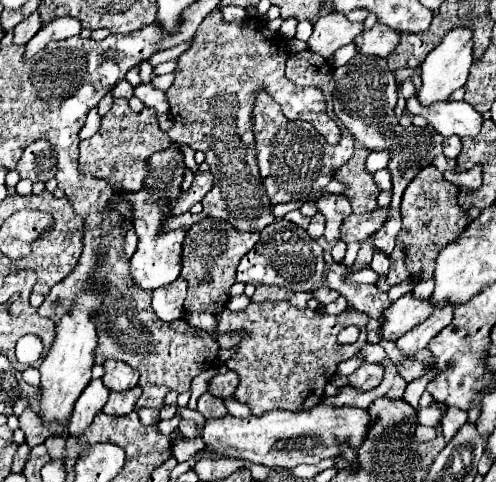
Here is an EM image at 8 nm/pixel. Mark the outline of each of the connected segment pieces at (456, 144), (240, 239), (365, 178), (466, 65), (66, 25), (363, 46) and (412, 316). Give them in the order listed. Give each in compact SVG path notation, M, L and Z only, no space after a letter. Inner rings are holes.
M458 136L444 138L444 156L446 156L446 158L456 160L456 158L458 158L458 154L460 154L460 150L462 150L462 142L460 142L460 138L458 138Z
M210 216L190 226L182 248L182 272L180 272L180 276L188 282L188 296L183 304L186 313L218 314L227 305L228 290L234 284L238 260L256 246L258 238L260 238L258 232L240 232L232 228L228 222L214 220Z
M356 142L356 154L334 172L334 178L348 184L348 190L344 196L352 204L354 214L368 214L376 208L376 196L380 194L380 188L374 184L372 174L366 174L364 160L370 154L362 144Z
M454 28L444 36L440 46L432 50L426 60L420 64L422 70L422 86L418 90L418 100L424 106L430 106L434 102L448 100L450 94L466 84L468 70L472 66L472 32L470 28Z
M56 18L50 24L46 24L44 28L40 28L36 32L36 36L26 44L26 54L24 58L30 60L32 56L36 56L38 52L42 52L42 48L50 42L50 40L62 40L62 38L70 38L74 34L80 34L82 26L78 20L74 18Z
M376 24L372 30L366 30L360 36L356 36L354 42L362 54L386 58L388 54L392 54L392 50L396 50L400 34L384 24Z
M408 294L398 298L384 310L382 324L380 324L380 336L386 340L398 340L412 328L416 328L420 322L424 322L434 312L432 304L428 300L416 300Z

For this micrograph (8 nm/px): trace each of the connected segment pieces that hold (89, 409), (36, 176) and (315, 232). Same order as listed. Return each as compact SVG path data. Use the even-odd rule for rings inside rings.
M92 380L84 388L84 392L80 394L80 398L78 398L76 406L74 406L72 420L68 424L68 434L74 436L74 438L82 436L90 428L94 416L106 404L106 400L108 400L108 388L102 384L102 380Z
M44 140L32 142L30 146L26 146L16 170L20 178L28 178L32 182L48 182L56 174L54 148Z
M318 212L312 217L307 232L311 238L318 239L323 235L325 225L325 217Z

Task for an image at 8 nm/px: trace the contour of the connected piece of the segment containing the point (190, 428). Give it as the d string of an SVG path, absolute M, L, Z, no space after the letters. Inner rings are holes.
M182 420L182 422L180 422L180 426L178 426L178 434L180 434L180 436L184 436L184 438L190 438L190 440L192 440L192 438L196 438L196 436L198 436L198 432L200 432L200 430L198 430L198 426L196 426L194 422L190 422L190 420Z

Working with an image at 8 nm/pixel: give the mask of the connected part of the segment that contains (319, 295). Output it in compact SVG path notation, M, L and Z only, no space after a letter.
M318 288L316 292L312 292L312 296L320 302L320 304L328 304L332 300L336 300L340 294L336 290L330 290L330 288Z

